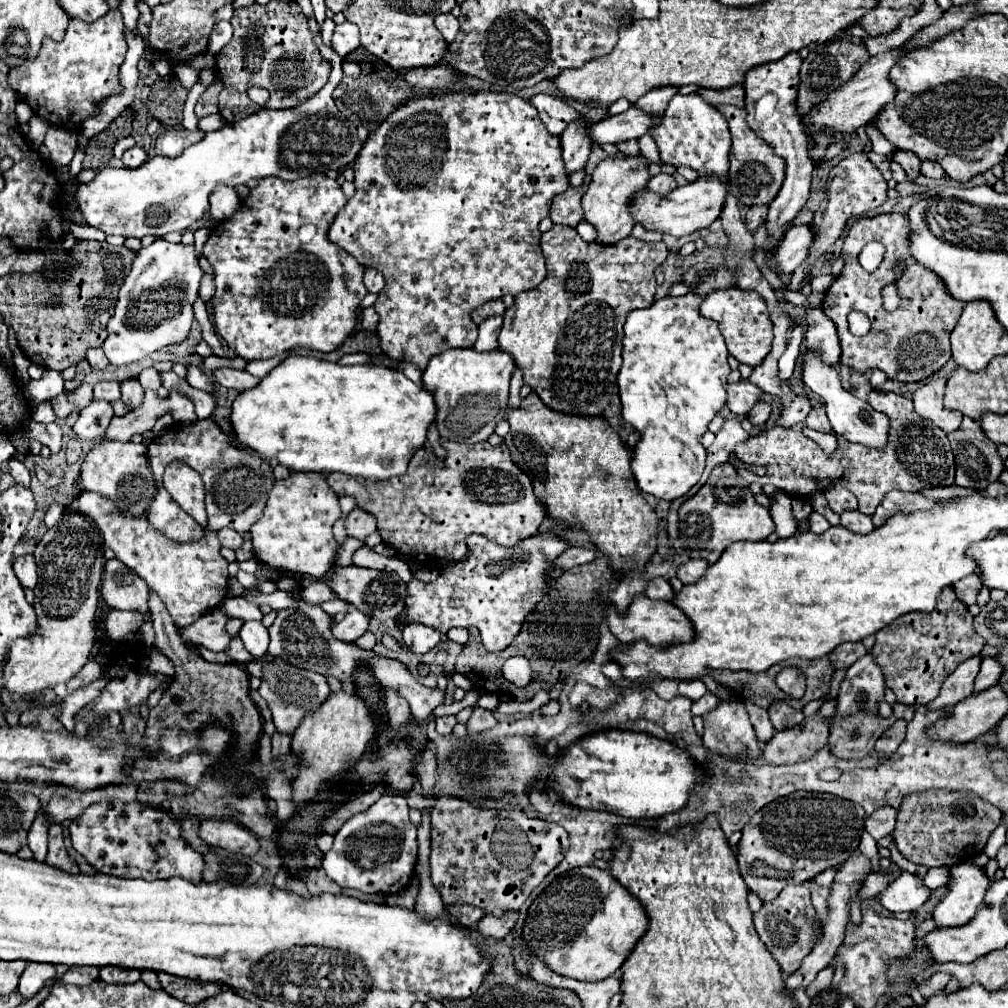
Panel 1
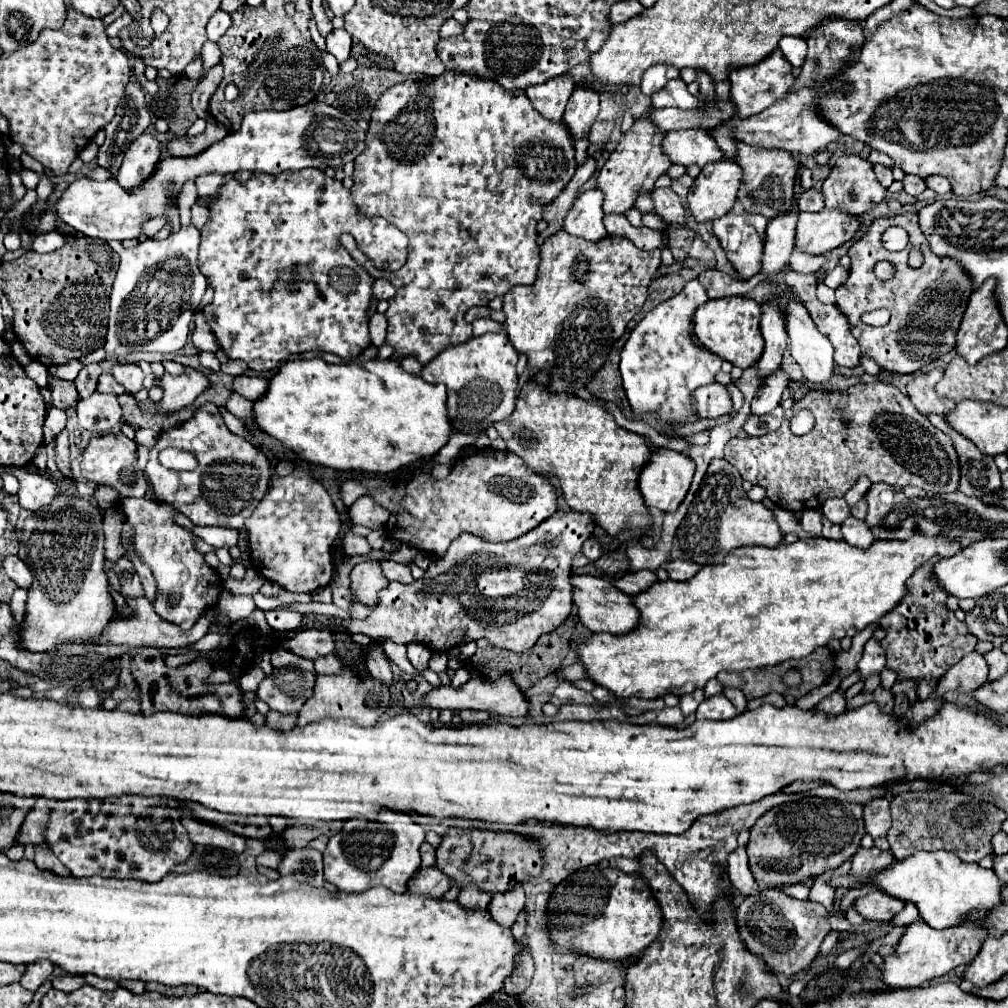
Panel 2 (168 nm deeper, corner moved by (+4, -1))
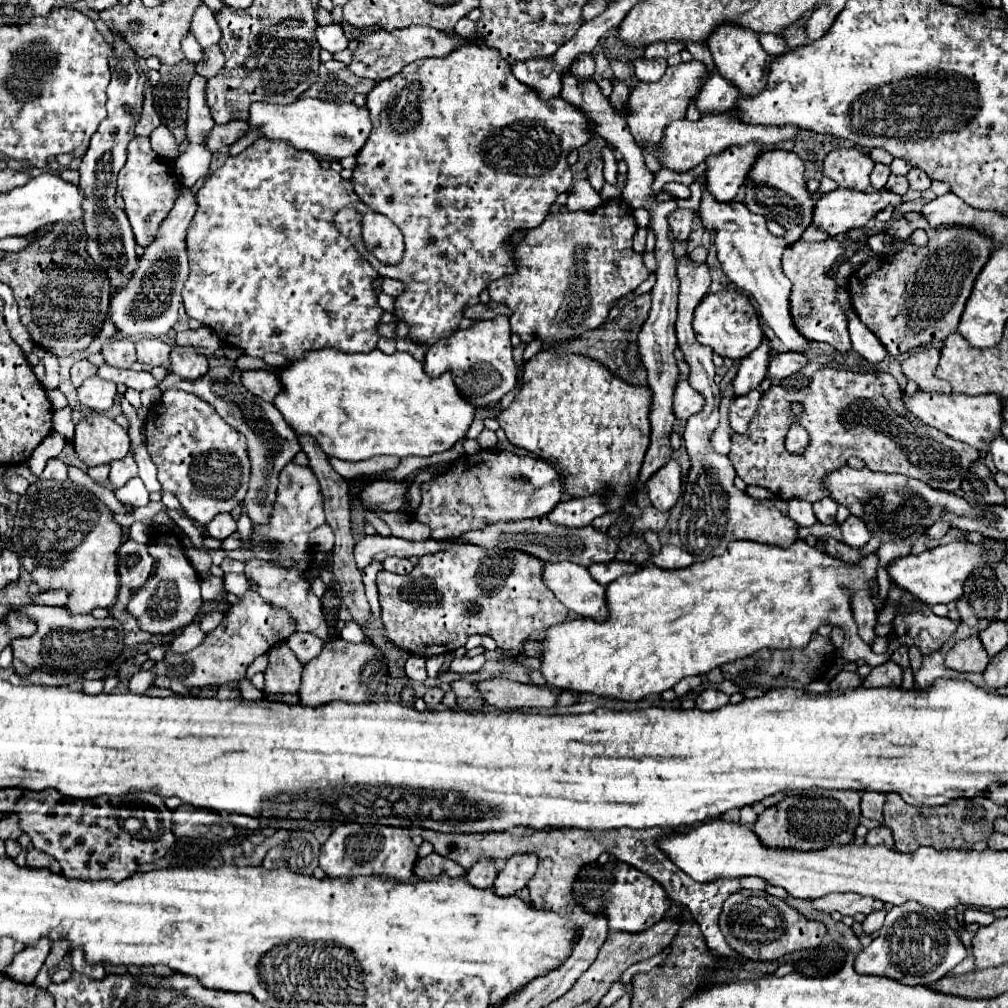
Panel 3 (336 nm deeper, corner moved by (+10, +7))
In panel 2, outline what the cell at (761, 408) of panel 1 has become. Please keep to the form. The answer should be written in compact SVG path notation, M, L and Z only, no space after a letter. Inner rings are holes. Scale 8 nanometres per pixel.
M781 370L767 376L763 380L763 384L759 386L755 398L753 398L753 404L751 404L753 414L767 414L773 408L777 408L779 402L781 402L781 394L783 394L783 390L787 388L789 382L791 382L789 374L785 374Z

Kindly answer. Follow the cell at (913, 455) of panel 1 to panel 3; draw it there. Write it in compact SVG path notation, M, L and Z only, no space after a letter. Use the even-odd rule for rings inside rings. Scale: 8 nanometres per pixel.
M821 368L803 390L785 390L773 384L769 392L761 396L759 410L753 416L747 434L731 436L731 452L727 456L745 484L767 488L781 500L801 498L815 502L829 496L825 490L825 476L845 466L851 456L865 460L869 470L905 474L931 488L955 492L961 486L969 464L979 458L979 452L915 418L907 410L901 388L891 374ZM791 402L801 402L805 406L805 412L797 418L797 424L809 432L809 446L803 454L791 454L783 442L793 424L787 414Z

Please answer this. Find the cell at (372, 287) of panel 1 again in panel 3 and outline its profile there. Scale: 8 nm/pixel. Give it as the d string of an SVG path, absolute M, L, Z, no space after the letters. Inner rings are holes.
M381 278L381 290L385 292L385 294L389 294L389 296L397 296L397 294L401 294L401 290L403 290L403 284L399 282L399 280L393 280L393 278Z

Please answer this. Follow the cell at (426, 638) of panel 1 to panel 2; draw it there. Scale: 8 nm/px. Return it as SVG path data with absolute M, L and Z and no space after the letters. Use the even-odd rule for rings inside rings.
M413 642L413 644L407 644L407 654L409 654L409 660L411 664L419 670L419 672L425 672L429 668L429 658L431 658L431 650L419 642Z

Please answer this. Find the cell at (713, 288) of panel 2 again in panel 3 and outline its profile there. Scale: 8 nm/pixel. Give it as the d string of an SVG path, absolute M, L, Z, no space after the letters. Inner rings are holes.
M811 224L802 234L800 241L822 242L829 238L829 235Z

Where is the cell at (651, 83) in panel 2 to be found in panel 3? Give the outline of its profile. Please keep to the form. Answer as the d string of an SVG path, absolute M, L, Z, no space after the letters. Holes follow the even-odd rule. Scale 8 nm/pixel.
M653 44L653 46L645 48L643 58L647 58L647 60L653 60L653 58L667 58L667 56L671 56L671 54L681 52L683 48L685 48L683 44Z

